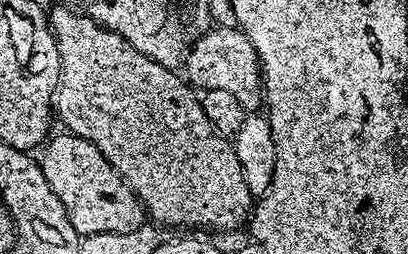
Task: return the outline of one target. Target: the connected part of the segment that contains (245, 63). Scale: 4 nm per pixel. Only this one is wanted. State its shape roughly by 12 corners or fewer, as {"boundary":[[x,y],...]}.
{"boundary":[[224,26],[192,45],[186,78],[244,104],[261,93],[254,44]]}

